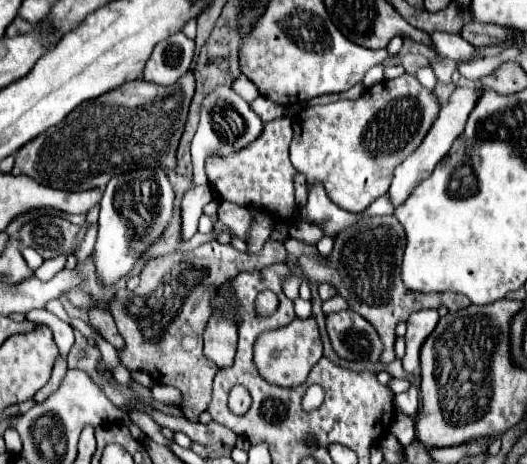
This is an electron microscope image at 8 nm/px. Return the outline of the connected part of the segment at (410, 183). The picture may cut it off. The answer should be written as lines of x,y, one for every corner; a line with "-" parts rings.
458,87
452,97
450,97
450,103
444,105
440,109
440,115
436,119
436,123
430,127
428,135
424,137
424,143
404,161
396,167
394,171
394,179
392,179
392,185
388,189
388,195
390,195
390,201
394,207
402,205
410,195
412,191
418,187
418,183
422,183
424,179
428,179
428,175
434,171
436,163
450,151
452,143
456,141
456,135
460,135
460,131
464,131
464,123
472,111
472,107
476,105
476,97
480,97
480,91
482,89
472,89
472,87

